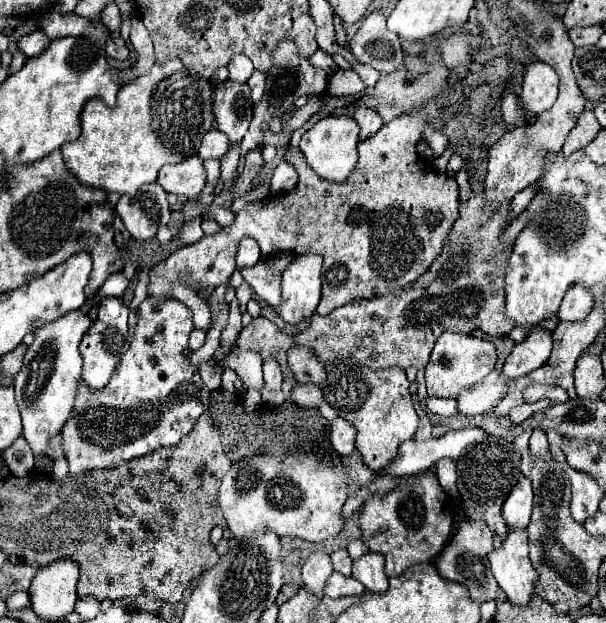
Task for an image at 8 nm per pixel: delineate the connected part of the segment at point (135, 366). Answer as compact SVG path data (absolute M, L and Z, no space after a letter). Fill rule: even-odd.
M143 300L139 308L129 314L129 350L121 358L113 378L99 392L91 392L81 382L77 390L73 418L65 424L61 432L65 456L73 476L91 470L115 468L121 462L145 456L161 446L175 446L179 444L183 434L191 430L195 420L209 406L209 390L203 384L199 372L187 360L187 342L193 328L195 326L191 310L179 300L165 300L161 304Z

